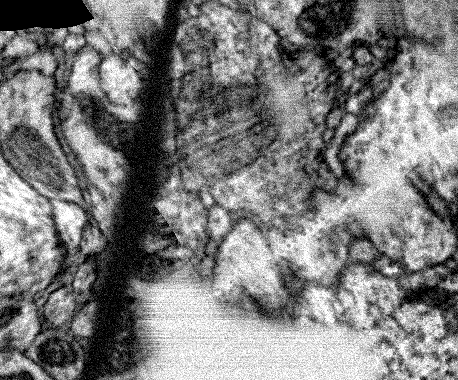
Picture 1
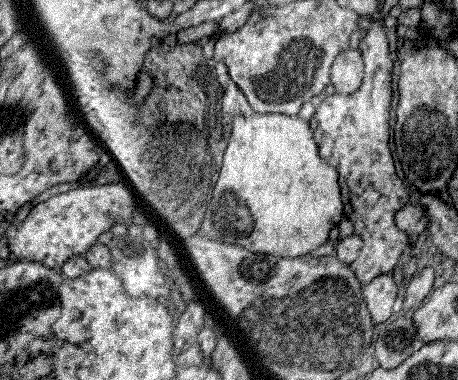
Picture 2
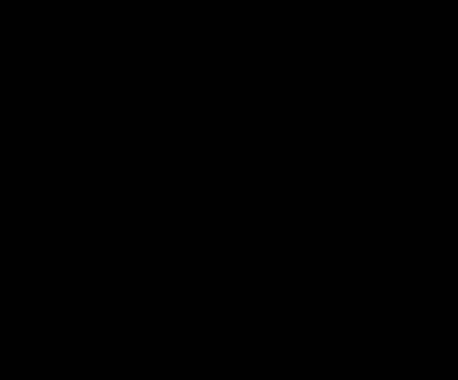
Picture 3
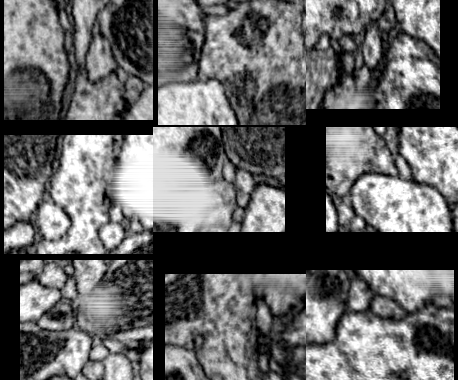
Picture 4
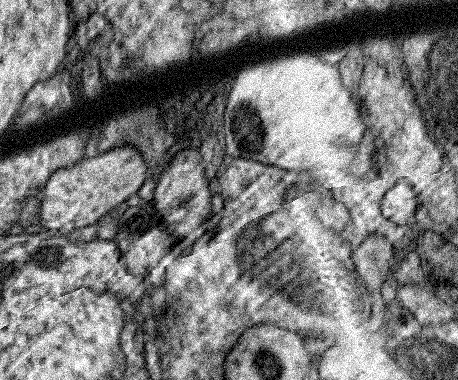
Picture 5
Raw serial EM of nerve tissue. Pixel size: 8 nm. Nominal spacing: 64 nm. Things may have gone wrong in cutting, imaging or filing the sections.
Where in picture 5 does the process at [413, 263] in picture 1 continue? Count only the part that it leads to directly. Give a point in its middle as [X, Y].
[78, 199]

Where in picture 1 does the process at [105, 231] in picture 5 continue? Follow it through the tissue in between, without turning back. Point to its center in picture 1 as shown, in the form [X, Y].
[363, 251]

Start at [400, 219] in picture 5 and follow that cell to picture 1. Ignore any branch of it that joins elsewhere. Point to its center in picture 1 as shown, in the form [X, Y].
[94, 243]

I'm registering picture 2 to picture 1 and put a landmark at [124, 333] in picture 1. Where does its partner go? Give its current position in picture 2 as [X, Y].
[273, 330]

